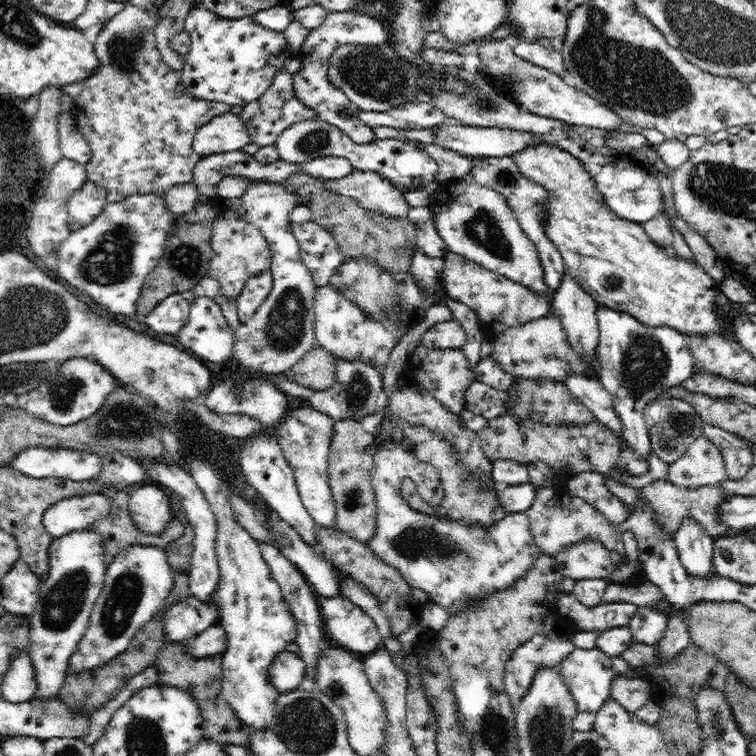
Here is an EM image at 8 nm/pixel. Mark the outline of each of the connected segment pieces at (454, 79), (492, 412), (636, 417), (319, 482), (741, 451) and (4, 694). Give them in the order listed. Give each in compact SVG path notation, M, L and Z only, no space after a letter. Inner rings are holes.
M393 43L384 46L357 46L356 44L344 44L338 46L330 56L328 78L332 86L337 86L361 111L386 112L392 106L400 103L412 102L423 99L425 93L436 92L438 88L455 92L456 94L468 94L470 82L463 78L463 69L444 68L439 69L435 64L430 64L430 70L424 70L416 62L408 62L408 56L412 56L412 50L396 49Z
M474 380L466 390L465 410L485 419L494 419L506 413L506 402L502 392Z
M600 305L597 310L597 319L600 327L600 341L598 341L597 354L600 361L600 377L598 382L611 395L615 413L618 414L623 431L623 441L627 448L634 451L636 459L649 460L651 454L650 438L644 419L644 409L647 404L654 402L673 389L674 386L683 385L694 372L694 357L686 344L686 337L676 327L672 326L646 326L640 319L628 311L614 310L612 307Z
M307 404L290 413L286 417L286 422L278 425L274 430L279 438L278 441L284 452L284 457L295 472L295 481L303 506L314 519L316 525L328 528L336 528L335 500L329 485L328 471L329 446L332 436L334 436L334 422L336 421Z
M704 424L702 436L721 448L722 455L725 456L728 479L740 480L744 478L755 464L755 456L736 435L716 426Z
M28 652L12 658L1 682L1 698L18 704L28 702L35 694L35 669Z

